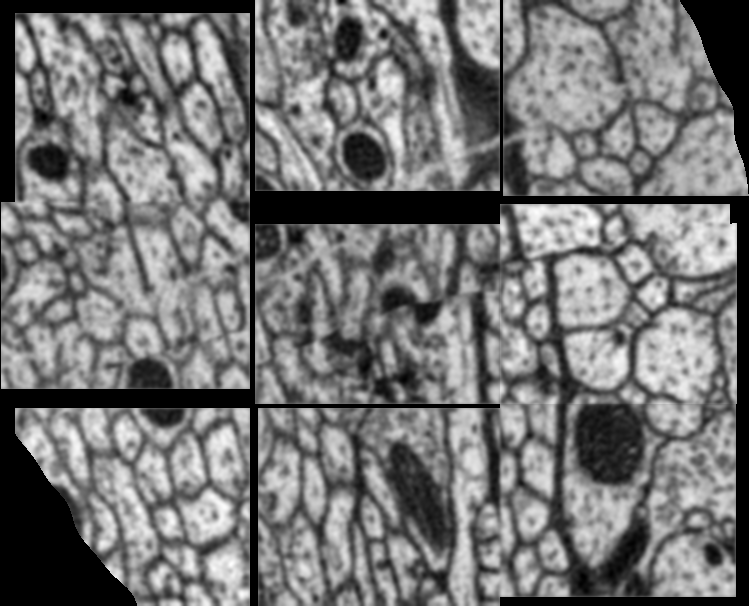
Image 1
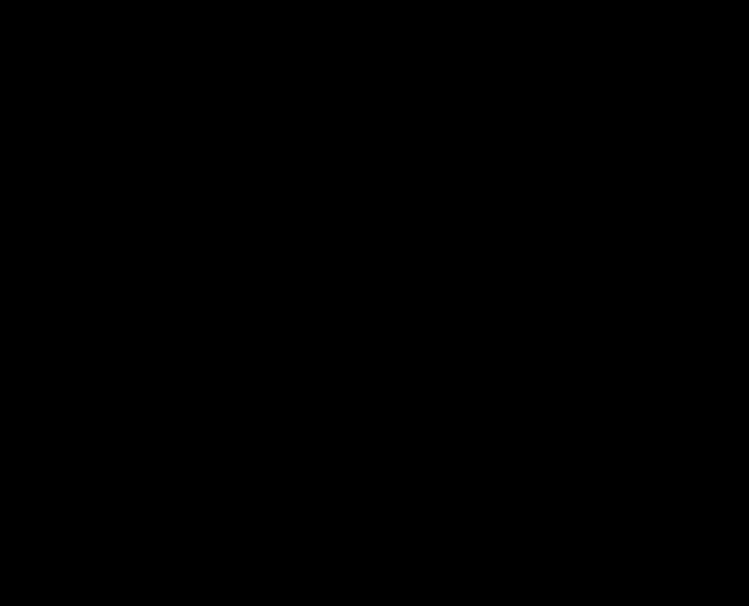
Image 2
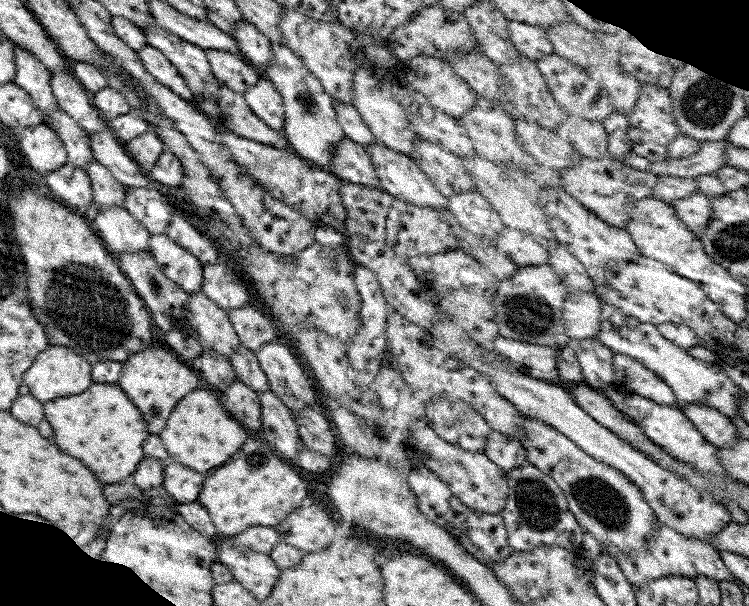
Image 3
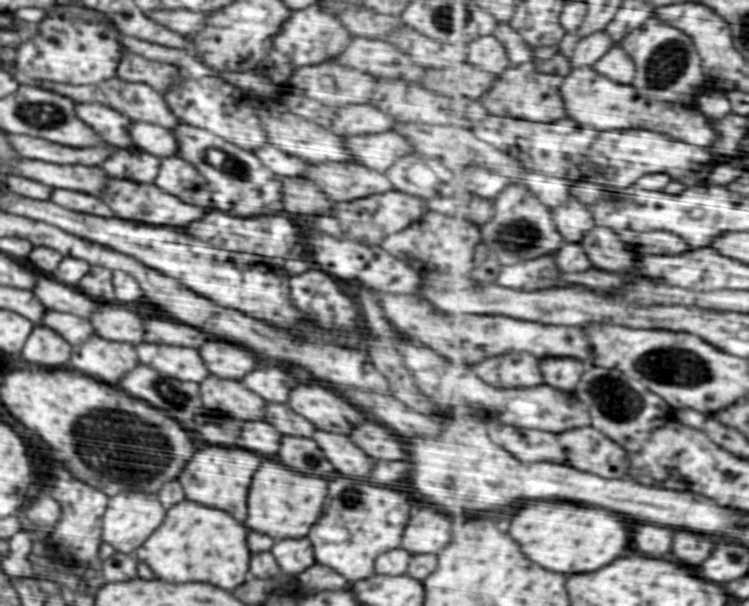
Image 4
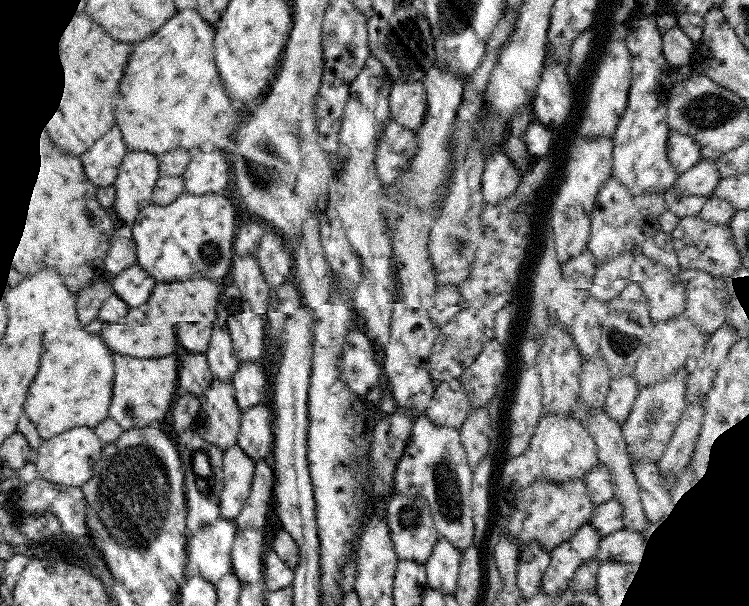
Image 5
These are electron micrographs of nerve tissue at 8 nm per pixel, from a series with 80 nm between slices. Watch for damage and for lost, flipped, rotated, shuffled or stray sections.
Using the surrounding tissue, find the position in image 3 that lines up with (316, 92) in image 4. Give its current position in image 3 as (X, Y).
(427, 90)

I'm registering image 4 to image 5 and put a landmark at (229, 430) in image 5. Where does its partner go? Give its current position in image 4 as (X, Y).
(211, 382)

